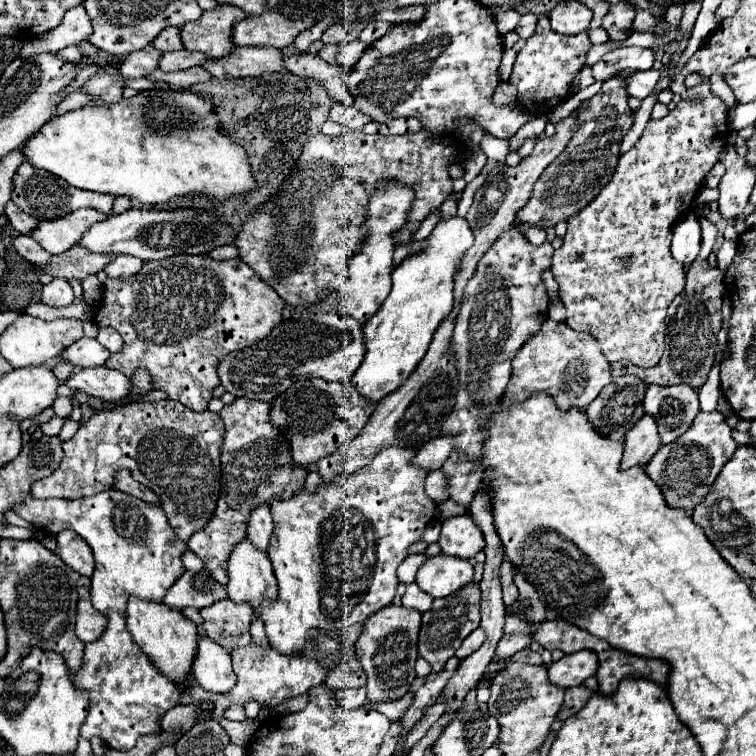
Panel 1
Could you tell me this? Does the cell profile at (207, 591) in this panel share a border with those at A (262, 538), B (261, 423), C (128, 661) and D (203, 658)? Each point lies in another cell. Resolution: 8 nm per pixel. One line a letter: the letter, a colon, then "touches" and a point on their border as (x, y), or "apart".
A: apart
B: touches (213, 578)
C: touches (172, 584)
D: apart

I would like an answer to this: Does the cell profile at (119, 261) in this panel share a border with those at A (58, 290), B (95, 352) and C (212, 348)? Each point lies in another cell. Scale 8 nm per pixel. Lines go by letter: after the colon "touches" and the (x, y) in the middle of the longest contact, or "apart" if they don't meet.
A: apart
B: apart
C: touches (126, 276)

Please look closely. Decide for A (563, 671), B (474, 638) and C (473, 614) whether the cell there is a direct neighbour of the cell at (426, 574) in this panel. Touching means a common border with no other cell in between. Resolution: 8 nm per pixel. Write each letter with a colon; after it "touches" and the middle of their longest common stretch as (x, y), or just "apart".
A: apart
B: apart
C: touches (453, 592)

